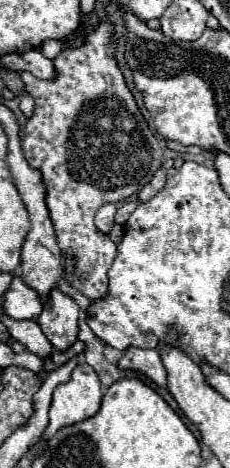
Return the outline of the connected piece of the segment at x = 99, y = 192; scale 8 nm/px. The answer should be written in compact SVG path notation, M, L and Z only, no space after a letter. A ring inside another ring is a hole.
M100 22L98 28L86 36L86 42L80 46L80 48L70 48L70 50L64 50L60 52L58 58L54 58L54 66L56 66L56 80L40 80L36 76L30 76L30 72L20 72L20 78L24 80L26 84L26 92L34 98L36 102L36 108L34 108L34 116L28 120L26 128L24 128L24 140L22 140L22 150L24 150L24 156L28 160L28 164L36 170L42 172L44 176L44 184L46 184L46 204L48 204L48 210L50 210L50 218L54 222L54 228L56 228L56 236L58 236L58 246L64 254L64 278L70 286L74 286L78 292L82 292L86 298L90 298L92 302L94 300L100 300L100 298L106 298L108 294L108 270L116 258L116 244L110 240L108 234L102 234L96 226L94 226L94 214L98 212L100 206L104 206L106 202L120 202L120 200L126 200L128 196L132 194L138 194L154 176L154 172L162 166L162 144L160 140L150 132L146 120L142 118L136 102L134 102L134 96L132 92L126 88L126 82L124 82L124 76L114 60L114 48L116 48L116 42L112 38L112 26L108 22Z

